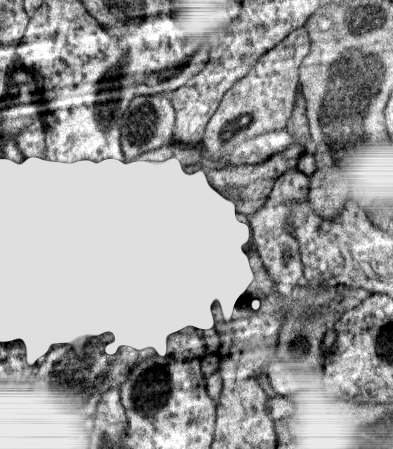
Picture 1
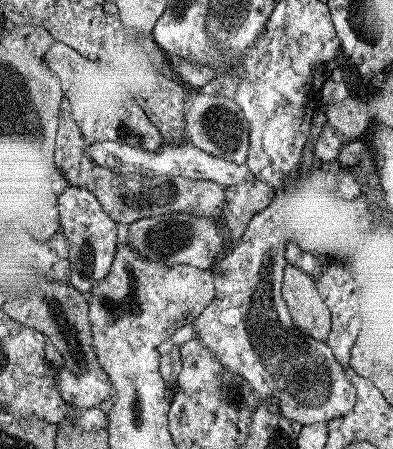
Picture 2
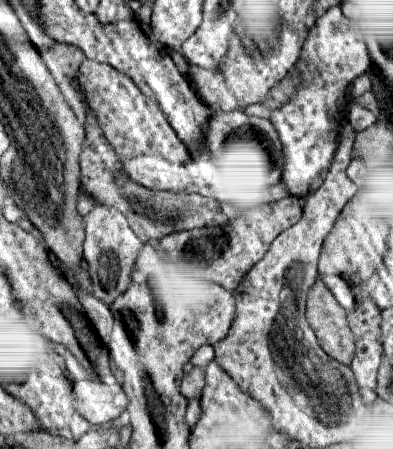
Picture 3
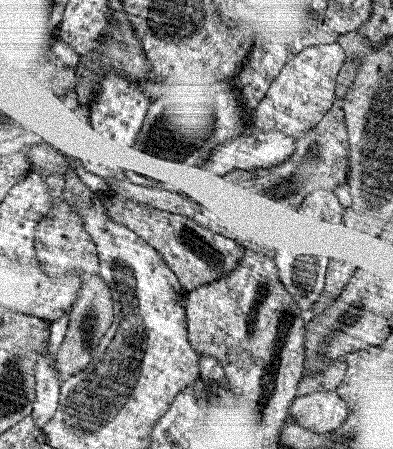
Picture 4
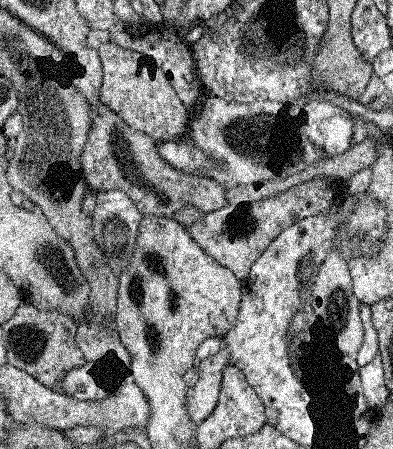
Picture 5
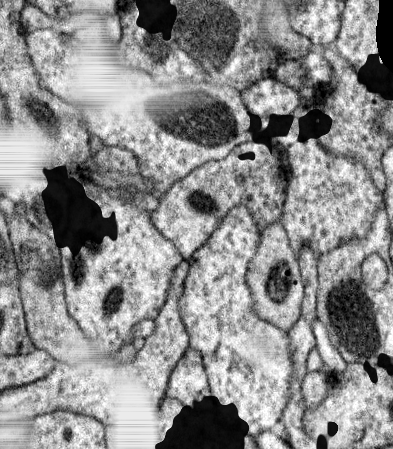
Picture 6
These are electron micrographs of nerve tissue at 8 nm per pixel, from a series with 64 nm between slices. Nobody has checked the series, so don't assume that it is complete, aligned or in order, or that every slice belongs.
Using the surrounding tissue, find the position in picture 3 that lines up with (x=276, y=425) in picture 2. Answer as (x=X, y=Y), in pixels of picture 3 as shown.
(x=298, y=444)

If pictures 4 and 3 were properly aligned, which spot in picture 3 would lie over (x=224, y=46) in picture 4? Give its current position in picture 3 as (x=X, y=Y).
(x=208, y=81)

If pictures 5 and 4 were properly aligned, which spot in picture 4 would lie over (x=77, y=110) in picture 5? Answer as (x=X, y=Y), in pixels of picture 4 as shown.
(x=363, y=115)

